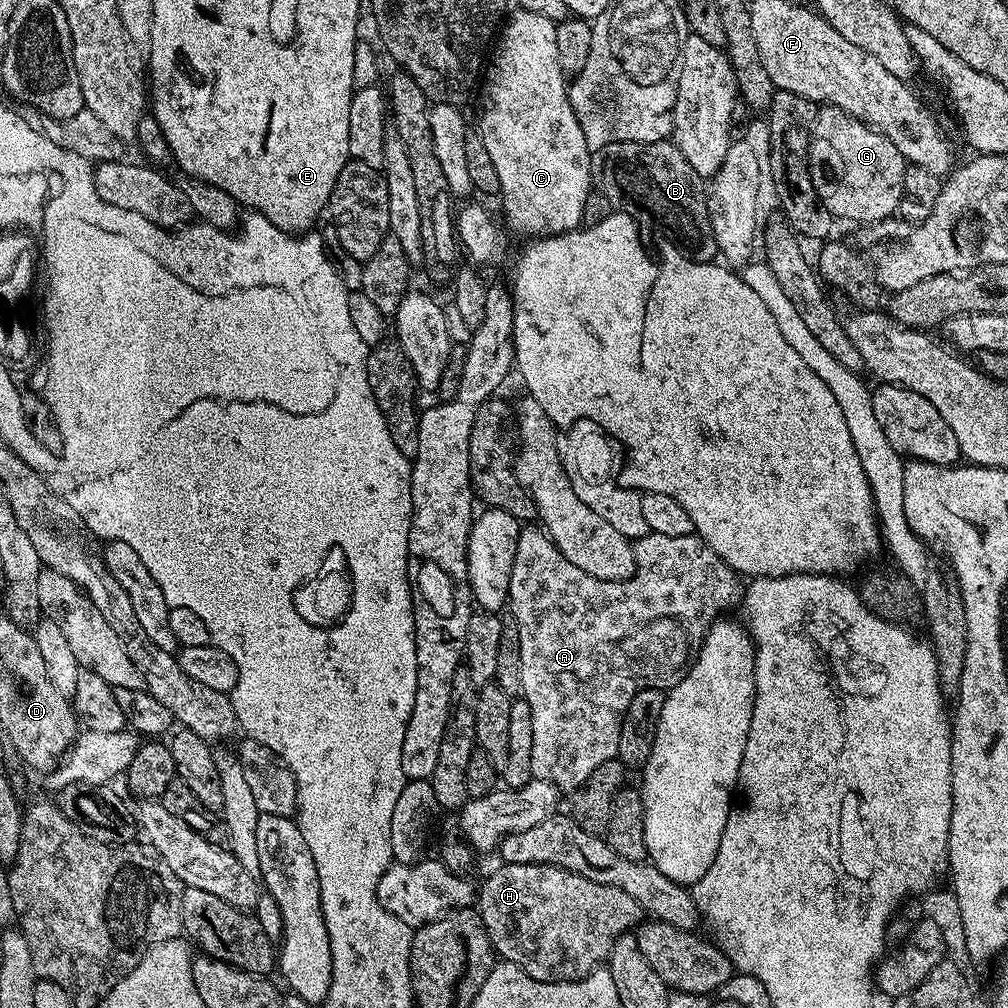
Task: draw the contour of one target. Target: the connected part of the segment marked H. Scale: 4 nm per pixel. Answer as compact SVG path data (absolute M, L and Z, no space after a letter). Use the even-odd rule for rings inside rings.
M501 863L500 868L496 868L481 883L478 888L478 911L482 918L482 926L486 926L486 934L492 943L493 953L501 961L515 964L517 968L535 980L544 980L548 984L563 982L565 980L581 980L583 976L589 976L595 968L601 967L607 961L610 950L614 942L620 936L631 933L636 925L641 923L642 913L638 902L630 898L630 894L625 894L614 886L602 886L598 882L590 882L590 878L582 878L565 868L550 866L549 864L505 864Z

